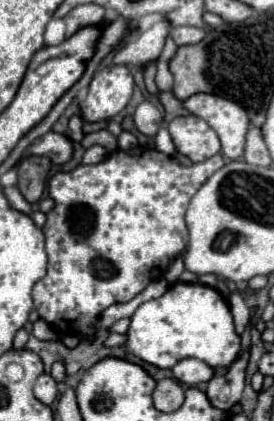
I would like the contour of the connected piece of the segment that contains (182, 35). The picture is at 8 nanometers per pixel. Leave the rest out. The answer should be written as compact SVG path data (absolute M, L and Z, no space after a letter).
M177 26L171 28L171 38L175 40L177 46L185 46L185 44L197 44L201 42L205 36L203 28L195 28L195 26Z

